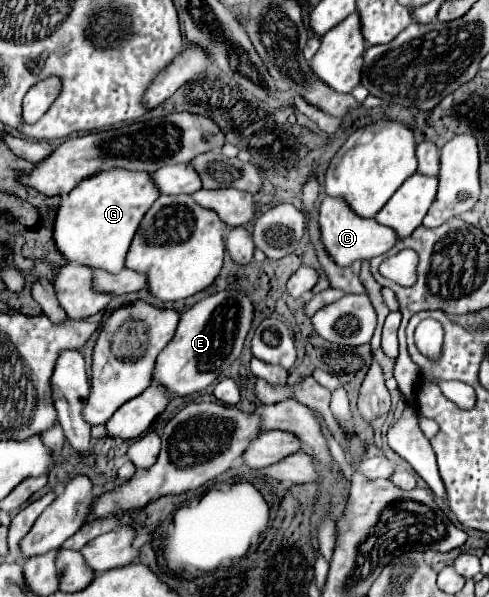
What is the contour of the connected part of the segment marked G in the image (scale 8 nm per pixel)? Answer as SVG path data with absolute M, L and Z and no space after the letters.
M110 170L86 178L60 200L52 230L54 244L68 262L118 274L124 268L124 254L128 254L128 246L132 242L132 234L136 234L140 218L158 196L160 194L156 194L150 174L144 172Z

